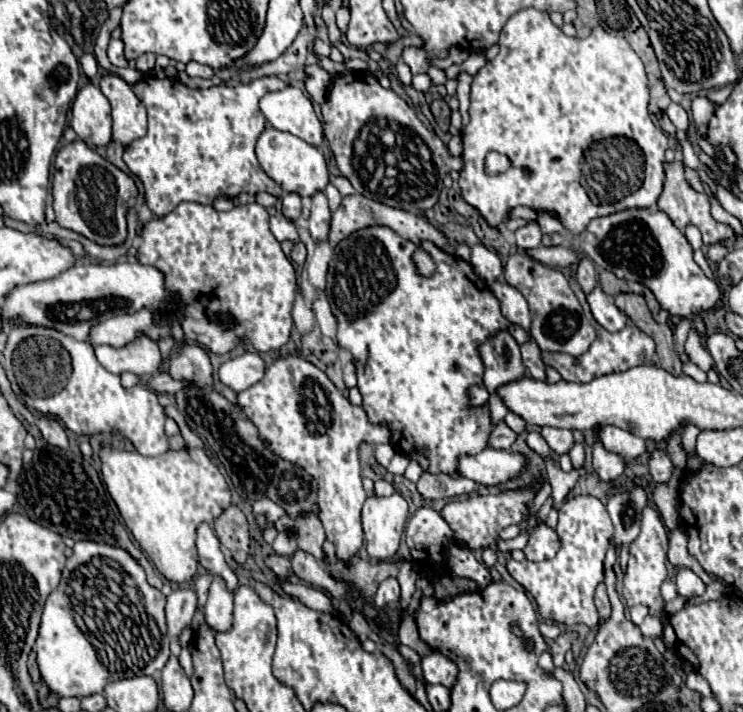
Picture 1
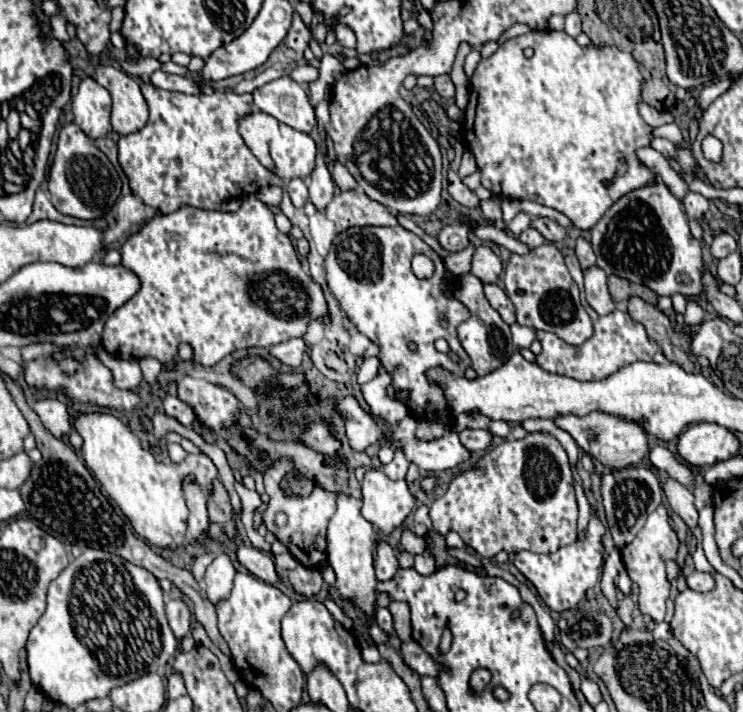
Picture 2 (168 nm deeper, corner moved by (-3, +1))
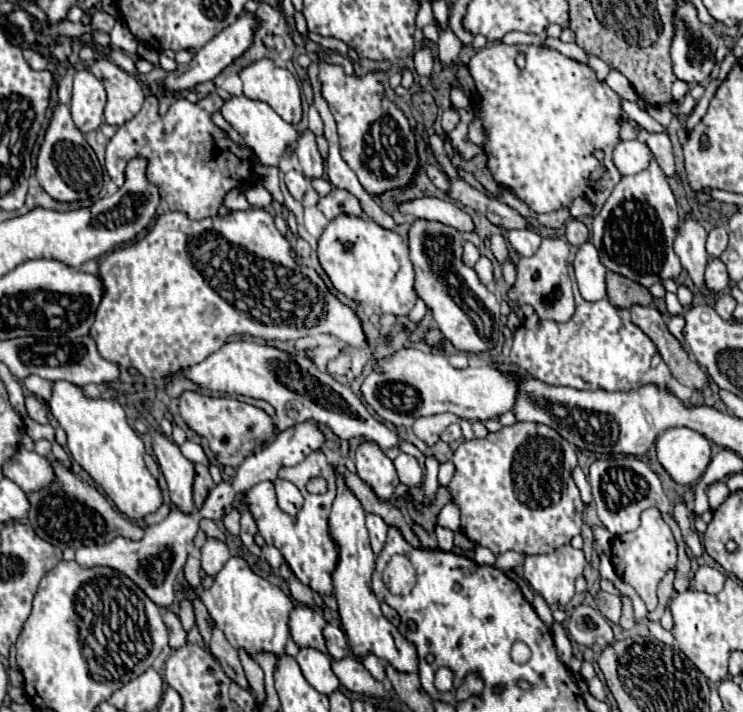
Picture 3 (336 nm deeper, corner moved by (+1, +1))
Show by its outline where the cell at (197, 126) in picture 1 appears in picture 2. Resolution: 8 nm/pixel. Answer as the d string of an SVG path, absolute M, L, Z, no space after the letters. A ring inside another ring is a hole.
M151 82L141 84L143 98L149 106L149 122L137 134L121 136L119 140L119 164L129 178L129 186L147 206L161 214L171 214L179 206L195 206L205 210L219 210L227 198L239 198L257 194L265 186L283 186L283 180L269 172L251 154L243 136L239 134L239 120L253 114L255 104L251 94L235 92L209 92L209 94L183 94L169 92L153 86Z

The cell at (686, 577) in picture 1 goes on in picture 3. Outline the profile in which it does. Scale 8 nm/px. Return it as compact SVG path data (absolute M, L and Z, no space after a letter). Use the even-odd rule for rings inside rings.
M701 566L693 580L691 580L691 586L695 590L701 590L701 592L709 592L709 594L719 594L725 586L725 574L719 572L717 568L711 568L711 566Z

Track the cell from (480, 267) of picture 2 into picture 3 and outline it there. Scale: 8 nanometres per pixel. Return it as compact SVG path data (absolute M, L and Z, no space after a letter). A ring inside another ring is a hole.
M481 256L479 262L477 262L473 268L475 268L479 280L481 280L485 286L491 286L491 284L493 284L493 266L491 266L491 262L489 262L485 256Z

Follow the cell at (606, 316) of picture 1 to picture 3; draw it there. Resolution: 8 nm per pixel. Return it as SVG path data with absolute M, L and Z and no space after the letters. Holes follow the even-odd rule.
M589 240L579 246L573 266L575 266L575 276L577 276L581 296L585 300L595 302L595 300L607 298L607 292L605 292L607 268L601 264L597 248Z

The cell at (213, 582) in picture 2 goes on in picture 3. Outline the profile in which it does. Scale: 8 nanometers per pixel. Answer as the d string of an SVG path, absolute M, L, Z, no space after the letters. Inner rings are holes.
M209 538L201 548L201 568L205 574L215 576L217 570L221 570L221 566L231 558L229 548L225 542L217 540L217 538Z

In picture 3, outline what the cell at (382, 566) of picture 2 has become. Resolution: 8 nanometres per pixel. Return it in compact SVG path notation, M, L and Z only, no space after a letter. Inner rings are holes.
M365 514L367 518L367 530L369 530L369 538L371 538L371 548L375 554L381 552L381 546L385 544L385 536L387 536L387 524L383 522L381 516L377 514Z

